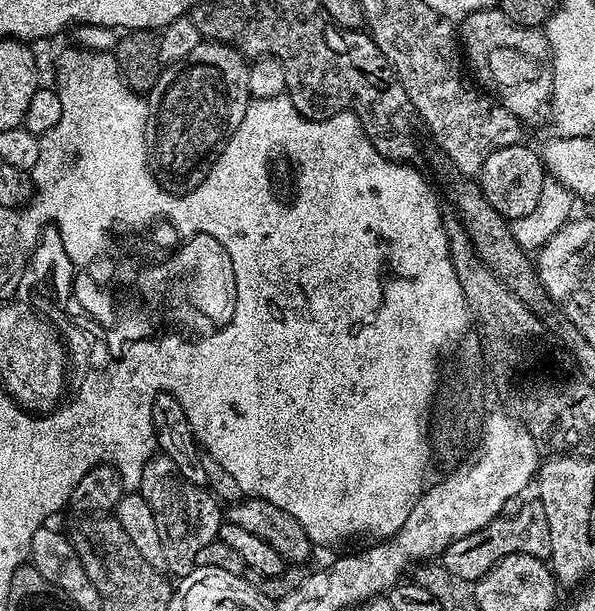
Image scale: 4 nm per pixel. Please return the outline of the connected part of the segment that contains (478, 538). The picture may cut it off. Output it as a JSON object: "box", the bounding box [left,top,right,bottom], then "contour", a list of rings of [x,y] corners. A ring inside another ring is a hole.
{"box":[441,499,551,583],"contour":[[[531,499],[528,505],[519,509],[516,517],[500,515],[490,521],[481,531],[454,541],[443,553],[441,564],[449,567],[453,575],[472,583],[484,577],[501,559],[509,555],[529,555],[539,561],[547,561],[551,555],[549,540],[549,518],[545,516],[545,507],[538,499]]]}

